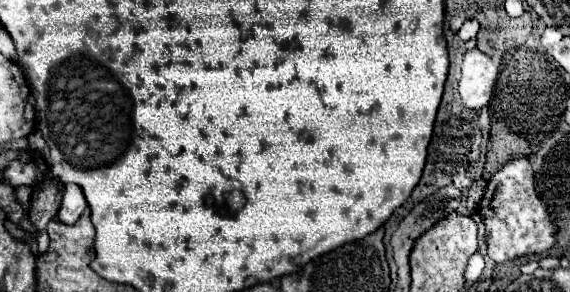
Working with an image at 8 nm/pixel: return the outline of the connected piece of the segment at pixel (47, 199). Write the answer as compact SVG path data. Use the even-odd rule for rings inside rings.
M50 180L46 186L42 186L34 198L32 198L32 210L30 210L30 220L38 228L36 240L38 240L38 254L44 254L48 250L48 234L46 234L46 224L56 216L62 200L62 182L60 180Z

